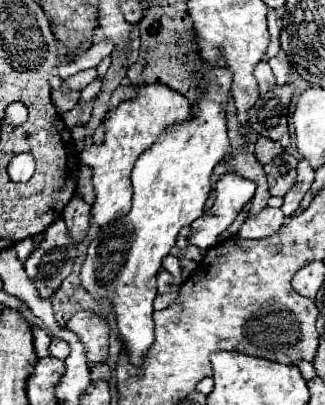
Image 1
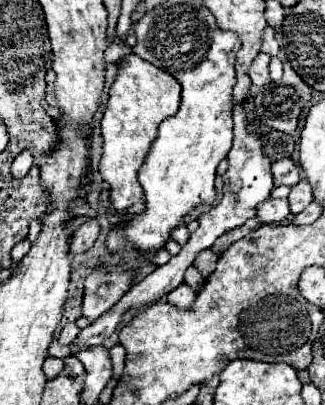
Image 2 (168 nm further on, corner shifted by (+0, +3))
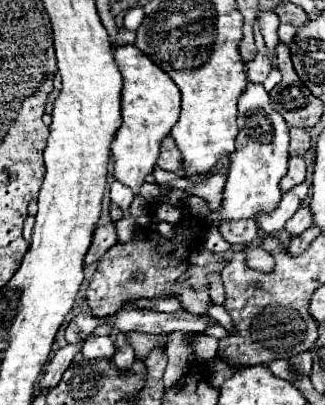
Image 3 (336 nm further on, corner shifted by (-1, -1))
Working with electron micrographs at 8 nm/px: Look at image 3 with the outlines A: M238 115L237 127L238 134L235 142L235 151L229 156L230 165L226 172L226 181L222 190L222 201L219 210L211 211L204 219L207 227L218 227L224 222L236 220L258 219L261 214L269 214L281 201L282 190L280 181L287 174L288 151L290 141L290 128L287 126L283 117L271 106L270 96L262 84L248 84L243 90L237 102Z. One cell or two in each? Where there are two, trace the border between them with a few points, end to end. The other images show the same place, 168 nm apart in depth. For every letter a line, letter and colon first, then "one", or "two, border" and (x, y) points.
A: one

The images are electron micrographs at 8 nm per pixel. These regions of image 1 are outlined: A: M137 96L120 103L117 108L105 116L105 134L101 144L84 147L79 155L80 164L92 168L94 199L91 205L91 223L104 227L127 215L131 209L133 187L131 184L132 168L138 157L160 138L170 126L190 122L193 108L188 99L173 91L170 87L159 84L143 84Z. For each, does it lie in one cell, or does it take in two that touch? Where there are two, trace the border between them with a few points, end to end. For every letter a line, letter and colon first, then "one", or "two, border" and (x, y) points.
A: one

